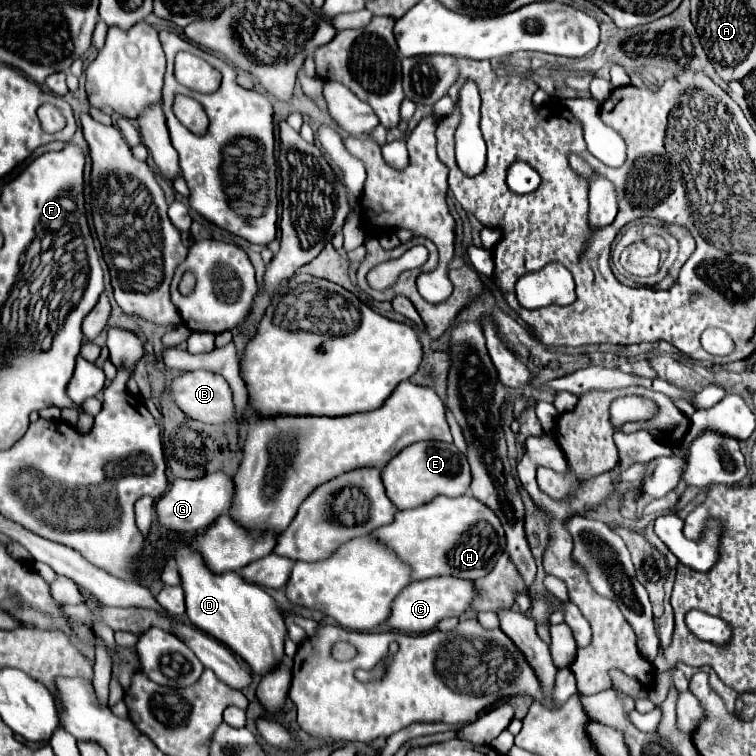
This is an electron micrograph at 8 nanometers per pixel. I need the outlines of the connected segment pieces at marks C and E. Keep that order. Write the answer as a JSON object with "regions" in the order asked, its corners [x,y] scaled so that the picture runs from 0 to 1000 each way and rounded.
{"regions":[[[[579,762],[579,765],[545,770],[542,775],[534,778],[534,783],[526,788],[526,794],[521,794],[521,804],[519,804],[519,812],[511,820],[511,825],[519,833],[537,836],[537,839],[569,836],[577,831],[577,825],[582,820],[598,817],[598,815],[606,817],[608,812],[614,812],[624,802],[627,788],[632,788],[632,780],[624,767],[611,767],[611,765],[601,765],[601,762]]],[[[556,585],[534,593],[516,614],[505,622],[505,638],[511,643],[511,653],[526,675],[553,672],[571,659],[587,656],[611,656],[619,651],[624,627],[616,603],[601,590],[587,585]]]]}

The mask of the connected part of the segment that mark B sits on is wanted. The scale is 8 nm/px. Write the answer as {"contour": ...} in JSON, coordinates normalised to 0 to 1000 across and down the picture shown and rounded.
{"contour":[[[257,489],[257,492],[243,492],[228,505],[228,526],[235,537],[241,537],[241,545],[246,550],[272,558],[272,561],[304,561],[310,556],[310,532],[307,532],[307,516],[302,505],[275,489]]]}

